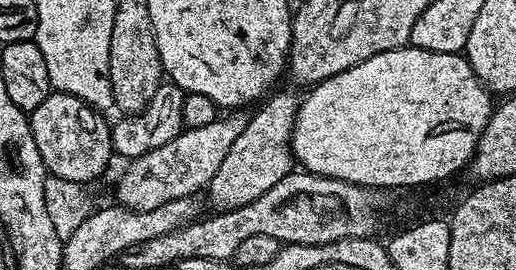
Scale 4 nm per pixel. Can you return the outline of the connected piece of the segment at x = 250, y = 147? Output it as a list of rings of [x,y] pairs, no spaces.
[[[274,94],[258,107],[260,110],[256,114],[252,113],[248,117],[245,132],[233,140],[229,156],[221,160],[221,168],[217,168],[210,186],[206,187],[205,195],[211,201],[212,211],[241,208],[257,200],[257,196],[269,192],[277,180],[285,180],[285,176],[292,173],[291,130],[295,127],[300,99],[291,94]]]

